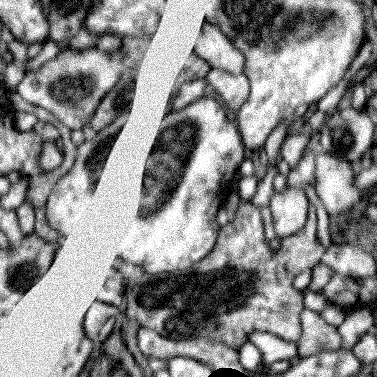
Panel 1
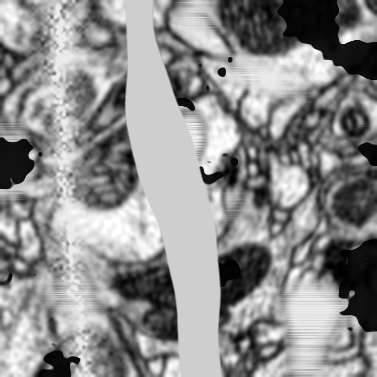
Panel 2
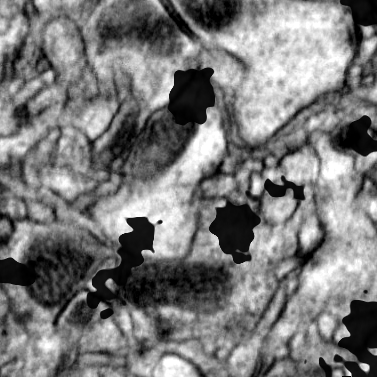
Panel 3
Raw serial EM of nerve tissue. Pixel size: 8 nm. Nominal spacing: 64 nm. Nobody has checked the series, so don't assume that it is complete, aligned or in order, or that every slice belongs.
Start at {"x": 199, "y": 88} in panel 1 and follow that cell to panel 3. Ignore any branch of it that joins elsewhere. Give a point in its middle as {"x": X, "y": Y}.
{"x": 130, "y": 29}

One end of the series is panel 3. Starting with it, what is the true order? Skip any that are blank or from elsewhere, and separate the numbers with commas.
3, 1, 2

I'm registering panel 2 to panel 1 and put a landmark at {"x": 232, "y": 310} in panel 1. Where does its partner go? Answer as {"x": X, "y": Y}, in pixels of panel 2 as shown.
{"x": 236, "y": 299}

